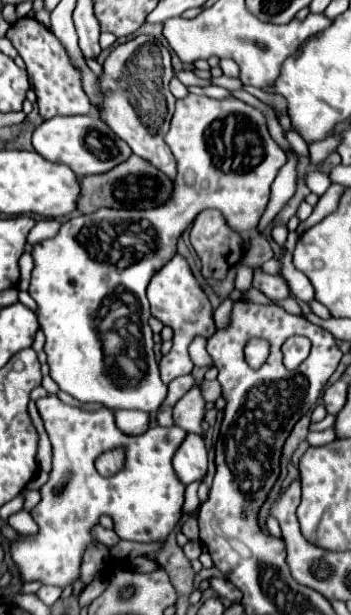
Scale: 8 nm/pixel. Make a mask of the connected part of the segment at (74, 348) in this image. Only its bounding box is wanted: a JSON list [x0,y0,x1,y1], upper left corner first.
[29,95,287,413]

